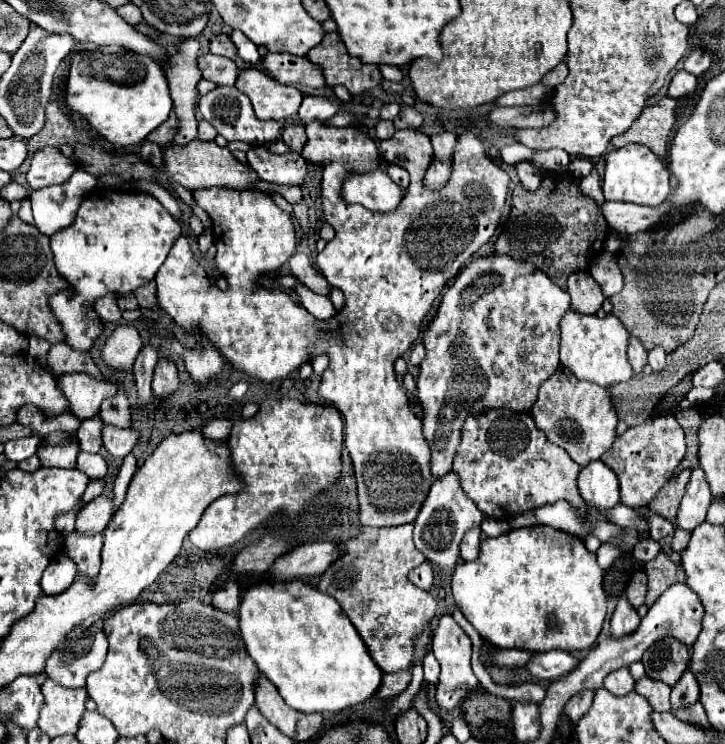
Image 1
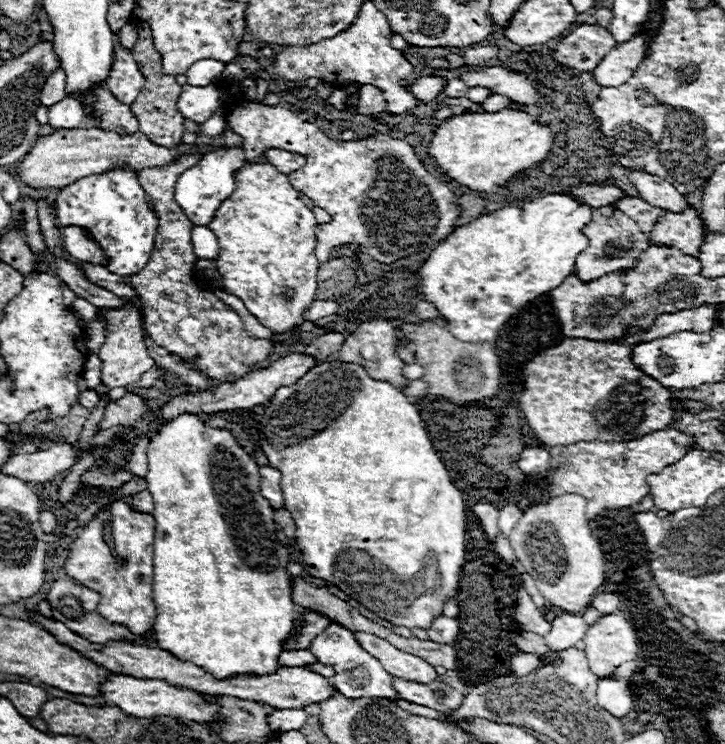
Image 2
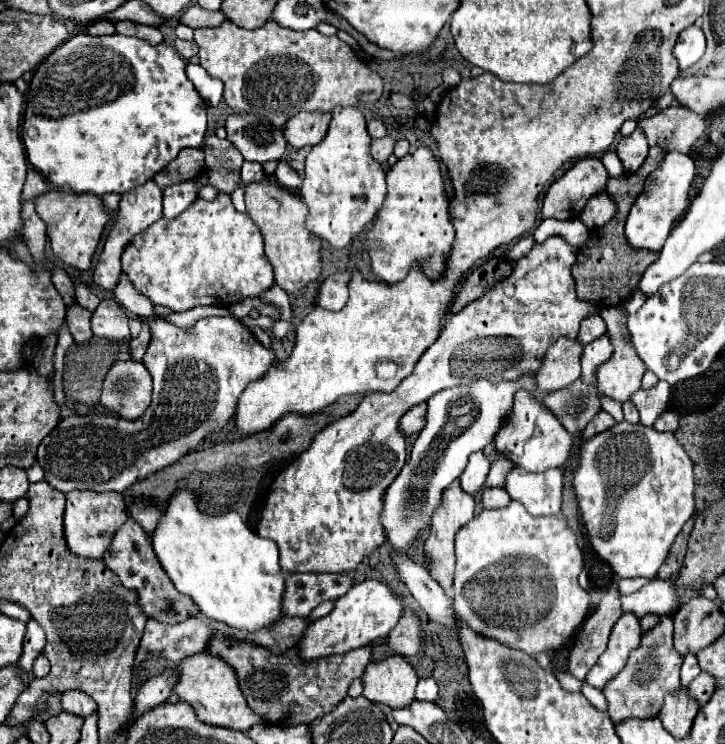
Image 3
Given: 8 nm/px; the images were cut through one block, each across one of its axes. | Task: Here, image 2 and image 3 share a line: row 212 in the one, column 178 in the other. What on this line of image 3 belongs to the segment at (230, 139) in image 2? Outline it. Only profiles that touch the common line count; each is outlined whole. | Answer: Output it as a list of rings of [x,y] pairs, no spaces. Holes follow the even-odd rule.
[[[202,174],[196,180],[180,182],[176,186],[168,186],[164,190],[164,216],[166,218],[176,218],[178,214],[182,214],[192,202],[196,202],[196,198],[198,198],[196,190],[200,186],[204,186],[206,180],[208,180],[206,174]]]

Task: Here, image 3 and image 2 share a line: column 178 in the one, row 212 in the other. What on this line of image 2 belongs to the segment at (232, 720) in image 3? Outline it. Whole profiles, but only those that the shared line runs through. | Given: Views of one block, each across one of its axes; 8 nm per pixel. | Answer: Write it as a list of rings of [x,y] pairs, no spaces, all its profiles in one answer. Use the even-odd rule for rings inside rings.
[[[688,206],[676,214],[664,212],[662,218],[658,218],[654,224],[652,232],[648,232],[648,240],[652,244],[676,246],[684,254],[696,256],[704,244],[704,224],[694,206]]]

